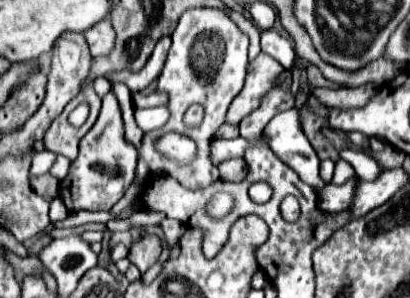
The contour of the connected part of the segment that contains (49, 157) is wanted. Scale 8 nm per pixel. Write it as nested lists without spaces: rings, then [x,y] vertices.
[[[35,152],[33,154],[33,166],[31,166],[31,176],[35,174],[45,174],[51,170],[57,154],[53,152]]]

